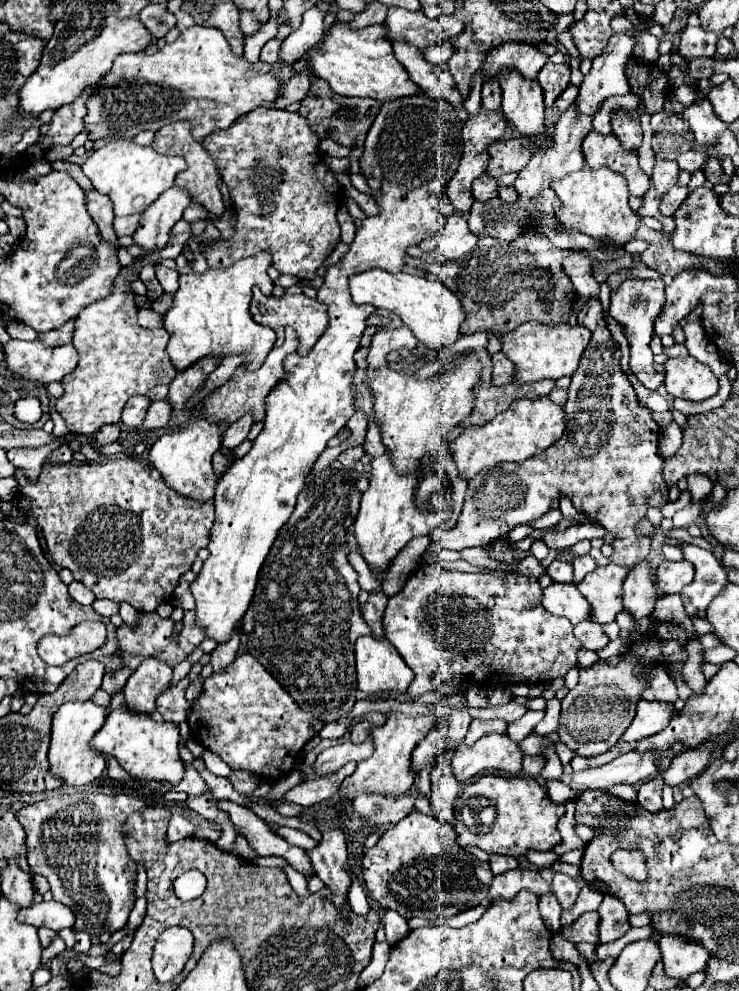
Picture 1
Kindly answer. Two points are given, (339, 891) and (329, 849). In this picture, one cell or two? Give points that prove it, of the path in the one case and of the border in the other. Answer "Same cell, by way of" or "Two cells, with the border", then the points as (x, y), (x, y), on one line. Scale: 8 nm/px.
Same cell, by way of (333, 868)

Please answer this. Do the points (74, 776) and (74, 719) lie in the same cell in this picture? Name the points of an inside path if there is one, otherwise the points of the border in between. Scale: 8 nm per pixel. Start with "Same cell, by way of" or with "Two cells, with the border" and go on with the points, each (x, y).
Same cell, by way of (72, 748)

